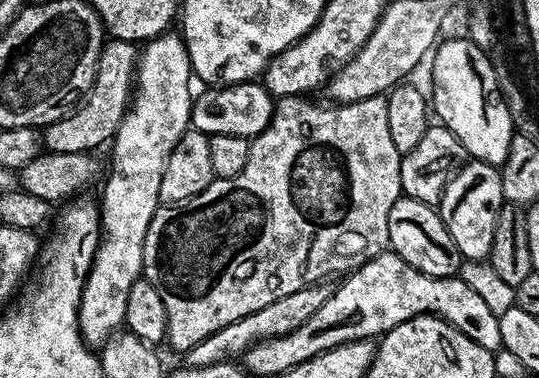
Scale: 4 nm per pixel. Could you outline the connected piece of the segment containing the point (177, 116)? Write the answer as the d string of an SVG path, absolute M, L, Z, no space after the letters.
M168 31L160 37L142 46L139 64L135 67L135 83L133 96L125 115L121 119L121 127L117 127L115 136L110 142L111 174L103 185L103 205L101 204L101 240L99 249L91 269L87 272L87 282L83 285L83 297L79 300L79 334L89 347L102 347L124 324L126 319L126 300L129 299L130 288L138 281L143 272L143 244L145 231L153 219L155 210L161 202L161 175L165 175L165 163L177 147L177 139L191 125L191 60L187 43L178 32Z

